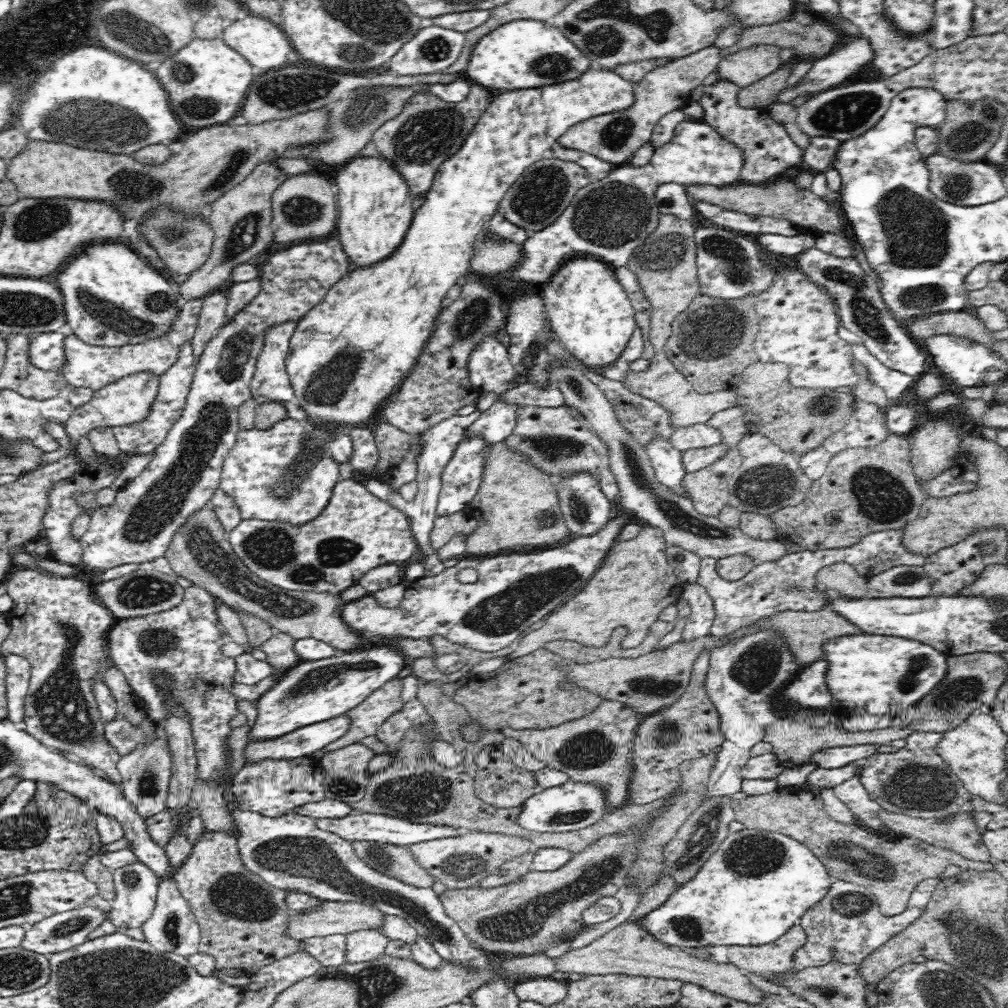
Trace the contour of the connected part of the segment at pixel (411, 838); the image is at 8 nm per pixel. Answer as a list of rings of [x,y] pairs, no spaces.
[[[352,812],[342,818],[319,818],[316,819],[317,826],[320,830],[325,830],[348,841],[374,841],[377,843],[393,844],[396,846],[409,846],[426,842],[427,840],[439,839],[442,837],[455,837],[460,835],[462,830],[450,826],[440,826],[438,824],[413,823],[401,818],[391,817],[385,814],[372,814]]]

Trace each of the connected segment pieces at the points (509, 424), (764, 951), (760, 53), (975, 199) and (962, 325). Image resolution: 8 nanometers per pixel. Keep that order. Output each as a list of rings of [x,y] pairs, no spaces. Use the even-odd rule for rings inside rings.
[[[498,400],[492,408],[482,411],[473,424],[466,430],[467,438],[482,436],[488,443],[506,441],[516,429],[517,413],[521,406],[511,406]]]
[[[802,925],[789,928],[784,937],[778,938],[771,944],[761,946],[732,946],[728,947],[729,962],[744,972],[752,972],[770,980],[778,974],[790,974],[797,970],[792,956],[807,940]]]
[[[757,45],[720,60],[717,73],[722,81],[733,82],[740,88],[766,78],[783,64],[778,46]]]
[[[937,152],[925,157],[924,162],[929,170],[930,193],[944,202],[956,203],[958,206],[980,206],[996,202],[1007,195],[1002,174],[988,162],[960,162]]]
[[[972,304],[962,310],[920,315],[907,320],[902,327],[911,336],[912,342],[916,344],[925,357],[922,366],[924,372],[936,375],[940,375],[942,372],[934,364],[934,358],[932,358],[932,354],[928,352],[928,348],[924,344],[926,338],[948,334],[964,337],[971,342],[977,342],[990,348],[993,348],[993,344],[997,341],[991,335],[992,330],[976,316],[976,306]]]

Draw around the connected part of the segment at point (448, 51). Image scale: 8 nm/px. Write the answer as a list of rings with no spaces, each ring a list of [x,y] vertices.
[[[436,25],[421,28],[416,32],[416,36],[408,40],[389,61],[390,69],[397,72],[398,76],[418,76],[418,74],[434,74],[434,72],[443,75],[445,69],[460,59],[465,44],[465,33]]]

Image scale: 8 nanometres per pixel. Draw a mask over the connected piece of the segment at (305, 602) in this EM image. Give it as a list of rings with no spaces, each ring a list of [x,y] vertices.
[[[209,505],[186,518],[184,526],[174,534],[165,557],[176,574],[201,586],[222,604],[233,610],[254,614],[268,622],[276,631],[289,634],[296,641],[312,637],[343,653],[367,647],[364,640],[343,622],[341,608],[344,601],[340,595],[314,590],[284,590],[252,573],[232,549],[226,530]]]

